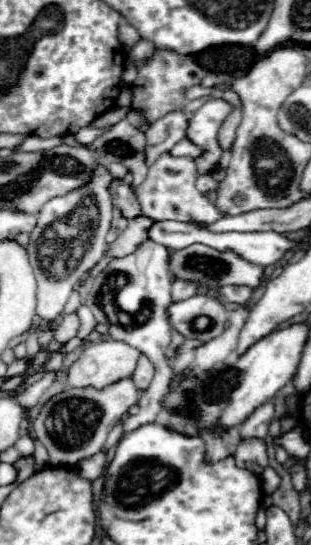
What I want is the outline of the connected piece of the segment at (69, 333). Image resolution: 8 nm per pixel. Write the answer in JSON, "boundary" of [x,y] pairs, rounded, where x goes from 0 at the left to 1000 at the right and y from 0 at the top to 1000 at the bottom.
{"boundary":[[[241,572],[235,576],[209,576],[203,580],[203,594],[177,609],[177,624],[196,628],[196,631],[209,631],[215,624],[241,620],[248,609],[254,609],[254,583],[248,583],[248,576]]]}

